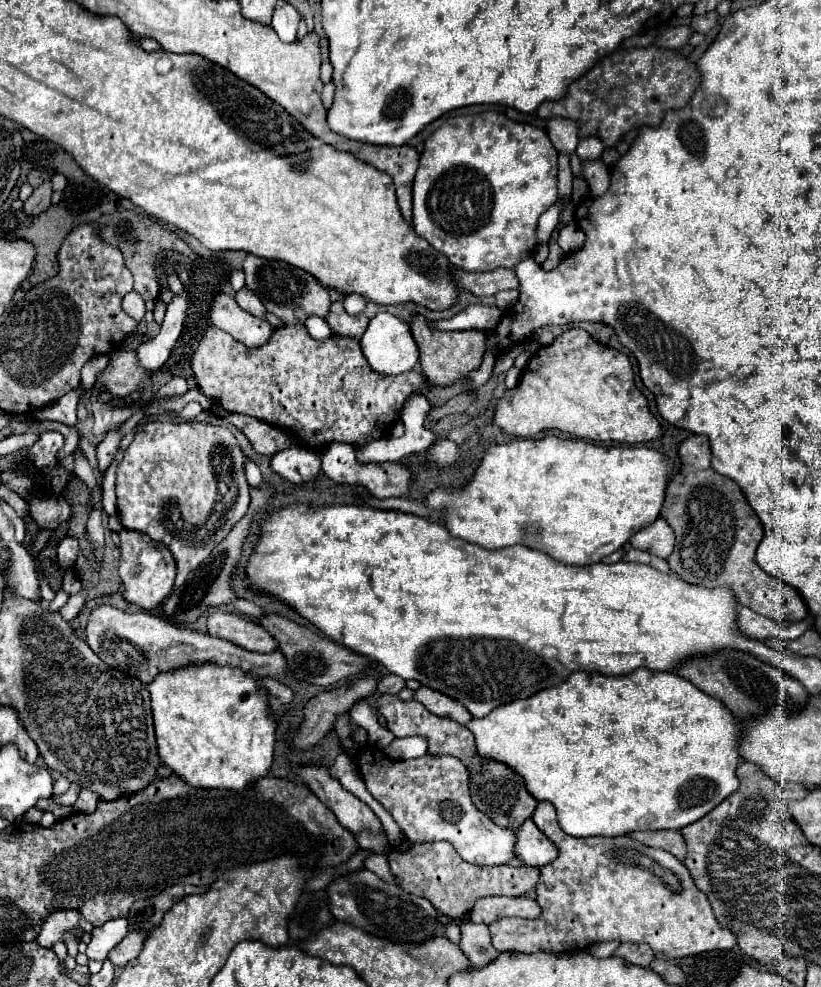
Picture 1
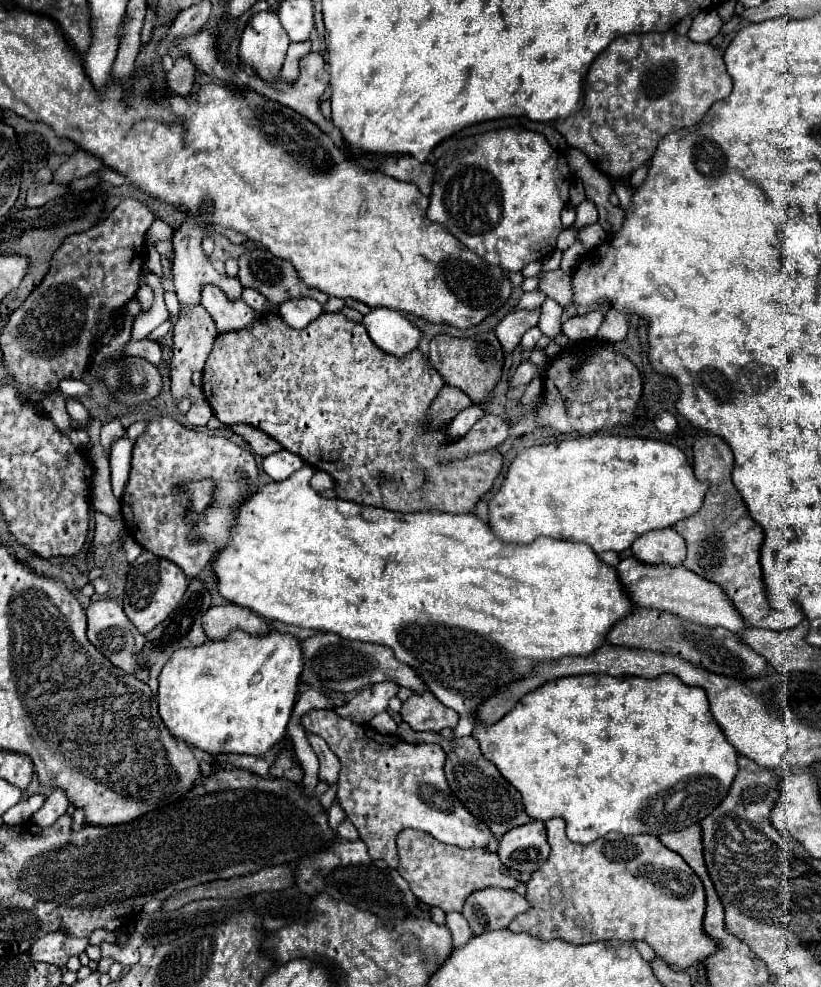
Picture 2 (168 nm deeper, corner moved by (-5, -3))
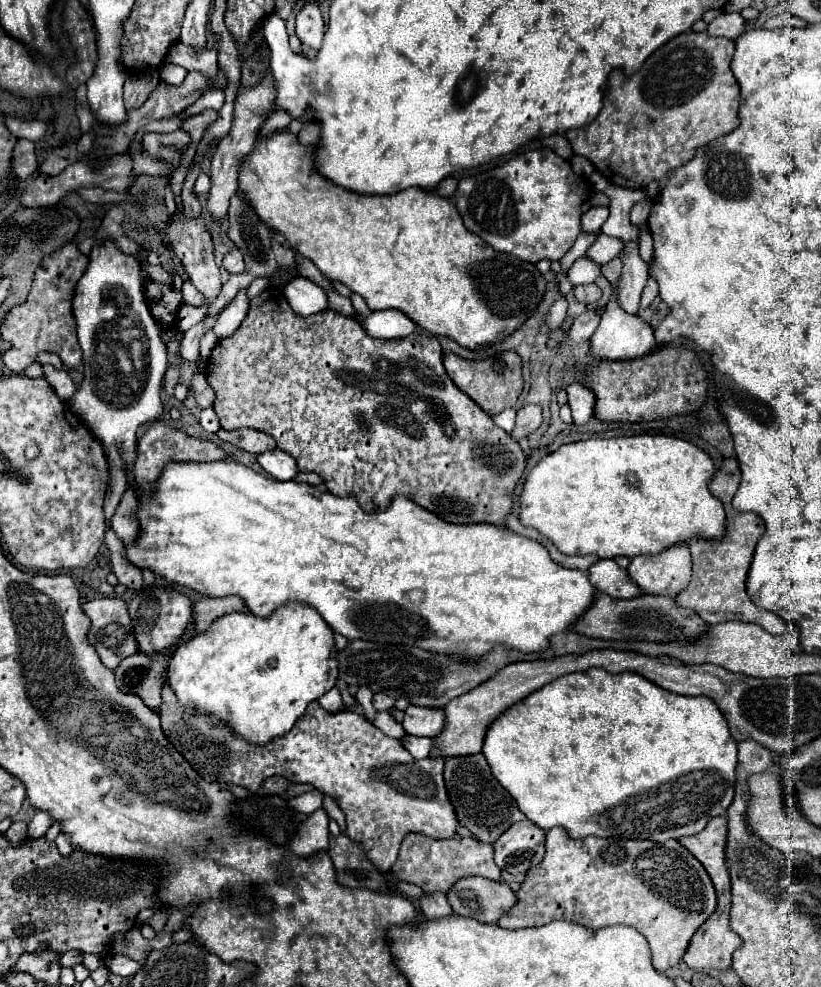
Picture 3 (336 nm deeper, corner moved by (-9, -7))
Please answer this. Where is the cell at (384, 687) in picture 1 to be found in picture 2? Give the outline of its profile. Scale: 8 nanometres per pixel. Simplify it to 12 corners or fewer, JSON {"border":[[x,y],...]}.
{"border":[[377,683],[359,691],[335,713],[369,723],[387,709],[397,683]]}

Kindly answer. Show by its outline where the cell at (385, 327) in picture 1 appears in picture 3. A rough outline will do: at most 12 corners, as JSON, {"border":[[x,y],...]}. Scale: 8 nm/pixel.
{"border":[[397,309],[375,311],[363,329],[375,339],[403,339],[415,323]]}

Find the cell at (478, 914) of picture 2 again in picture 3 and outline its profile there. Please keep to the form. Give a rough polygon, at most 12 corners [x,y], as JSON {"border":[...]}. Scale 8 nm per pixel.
{"border":[[459,879],[447,901],[461,917],[497,925],[517,903],[503,881]]}

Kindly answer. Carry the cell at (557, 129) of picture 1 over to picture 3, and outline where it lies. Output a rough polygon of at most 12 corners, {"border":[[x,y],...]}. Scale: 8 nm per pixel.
{"border":[[635,241],[623,243],[615,301],[637,313],[647,263]]}

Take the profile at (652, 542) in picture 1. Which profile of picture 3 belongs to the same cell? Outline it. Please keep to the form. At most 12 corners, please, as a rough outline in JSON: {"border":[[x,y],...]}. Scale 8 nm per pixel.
{"border":[[687,543],[637,555],[627,573],[645,593],[677,595],[691,575]]}

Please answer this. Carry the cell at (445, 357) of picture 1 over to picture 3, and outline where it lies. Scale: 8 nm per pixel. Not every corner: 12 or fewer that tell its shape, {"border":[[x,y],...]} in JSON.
{"border":[[445,353],[447,375],[485,413],[513,407],[521,357],[469,361]]}

